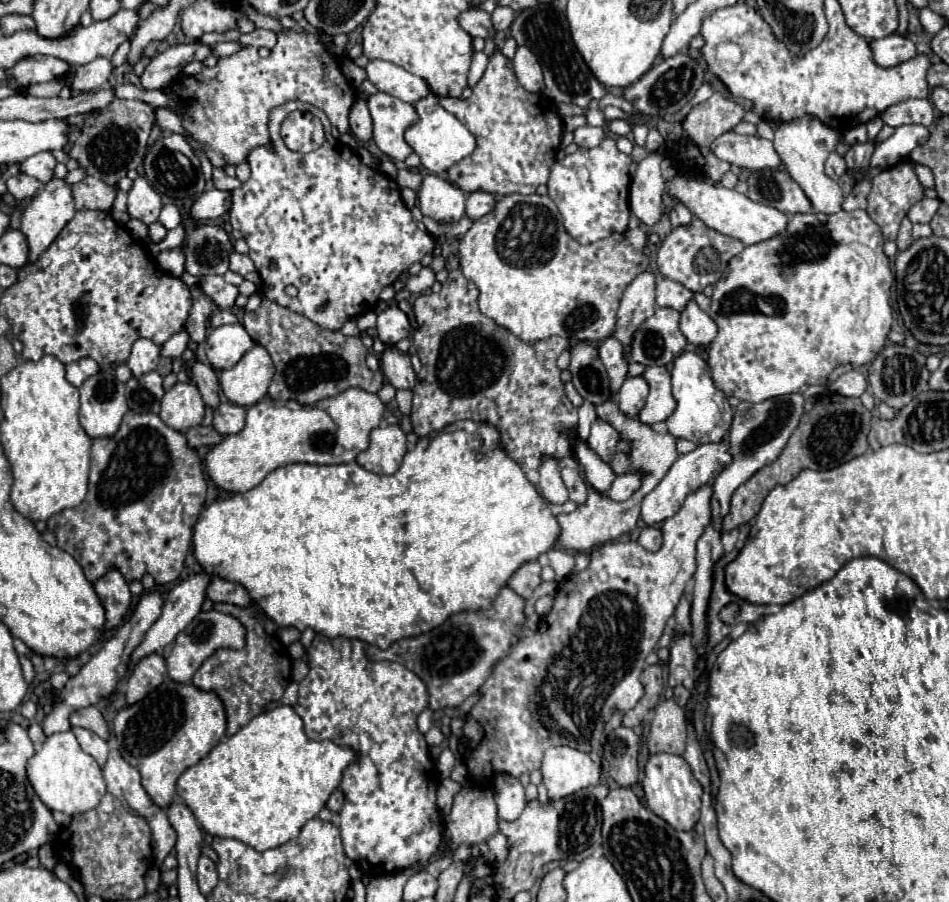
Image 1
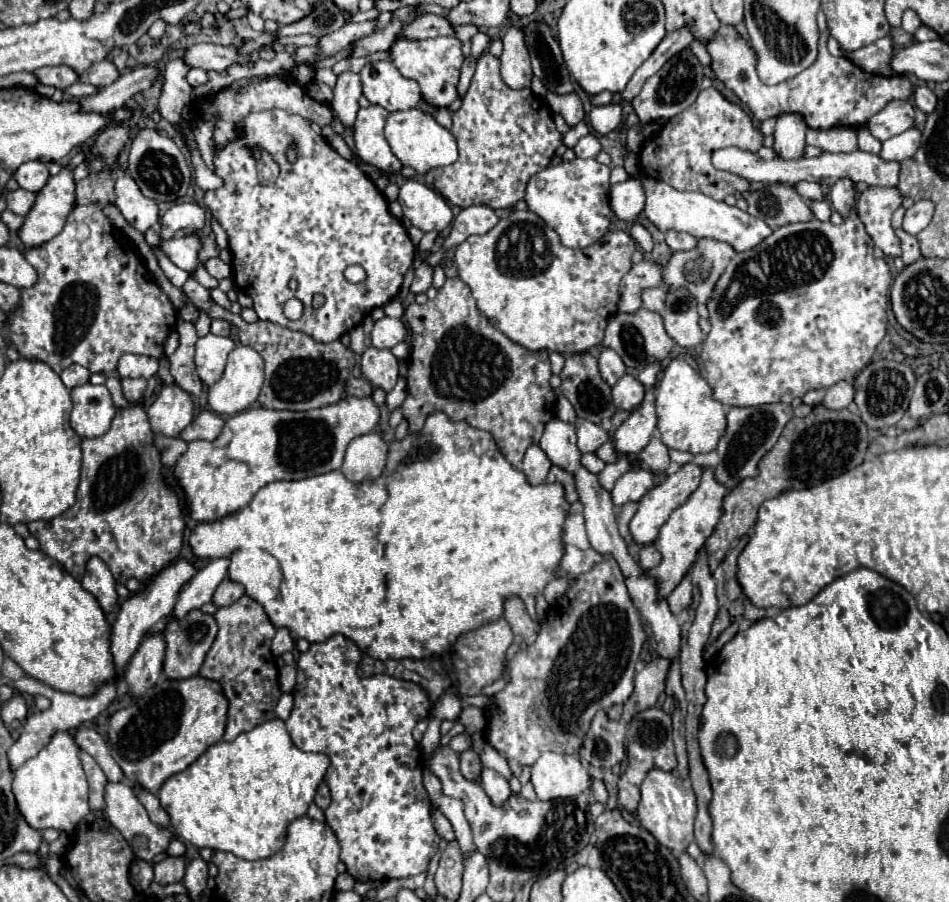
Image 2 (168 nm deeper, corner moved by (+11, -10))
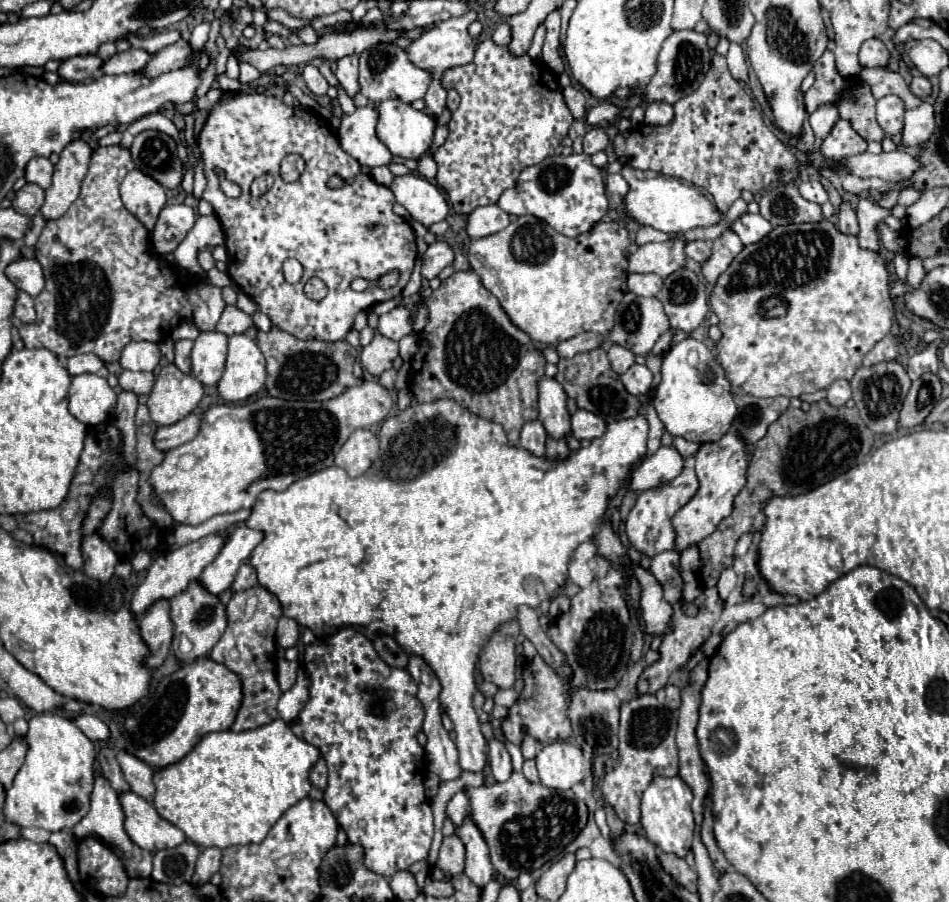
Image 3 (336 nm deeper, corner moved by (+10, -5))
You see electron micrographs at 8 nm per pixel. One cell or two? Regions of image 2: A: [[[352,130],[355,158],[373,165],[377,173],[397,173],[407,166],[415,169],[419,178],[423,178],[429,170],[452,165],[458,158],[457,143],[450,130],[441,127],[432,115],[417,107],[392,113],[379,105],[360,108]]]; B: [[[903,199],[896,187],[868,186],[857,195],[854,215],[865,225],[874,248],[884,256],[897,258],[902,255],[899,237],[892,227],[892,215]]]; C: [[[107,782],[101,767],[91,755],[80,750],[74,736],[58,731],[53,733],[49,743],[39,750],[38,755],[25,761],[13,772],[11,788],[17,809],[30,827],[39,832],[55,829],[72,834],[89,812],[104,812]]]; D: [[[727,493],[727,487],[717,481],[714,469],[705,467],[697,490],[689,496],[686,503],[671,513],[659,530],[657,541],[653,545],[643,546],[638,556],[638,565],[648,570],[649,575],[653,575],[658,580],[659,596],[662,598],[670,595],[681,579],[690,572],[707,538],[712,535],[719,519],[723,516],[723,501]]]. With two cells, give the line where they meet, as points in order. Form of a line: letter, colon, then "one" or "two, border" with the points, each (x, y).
A: two, border (390, 113), (384, 123), (384, 138), (394, 156), (404, 165)
B: one
C: two, border (80, 750), (78, 756), (87, 781), (87, 803), (91, 811)
D: two, border (654, 543), (654, 546), (661, 555), (661, 559), (659, 564), (648, 570)

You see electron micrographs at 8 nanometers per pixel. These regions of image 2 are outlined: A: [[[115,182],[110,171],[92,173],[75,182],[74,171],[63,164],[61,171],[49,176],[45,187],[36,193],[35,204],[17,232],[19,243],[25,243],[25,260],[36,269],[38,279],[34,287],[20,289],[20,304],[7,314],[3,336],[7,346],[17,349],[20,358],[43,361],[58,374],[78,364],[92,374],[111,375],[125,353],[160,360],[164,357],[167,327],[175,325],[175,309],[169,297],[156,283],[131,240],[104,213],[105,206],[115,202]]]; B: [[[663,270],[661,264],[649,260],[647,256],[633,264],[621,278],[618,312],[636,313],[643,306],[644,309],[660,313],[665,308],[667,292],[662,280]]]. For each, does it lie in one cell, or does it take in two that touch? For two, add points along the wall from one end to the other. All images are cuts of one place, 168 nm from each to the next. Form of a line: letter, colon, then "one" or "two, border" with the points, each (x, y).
A: two, border (76, 182), (74, 204), (66, 217), (62, 229), (45, 242), (23, 249)
B: two, border (664, 287), (655, 285), (644, 288), (639, 293), (639, 301), (642, 305)

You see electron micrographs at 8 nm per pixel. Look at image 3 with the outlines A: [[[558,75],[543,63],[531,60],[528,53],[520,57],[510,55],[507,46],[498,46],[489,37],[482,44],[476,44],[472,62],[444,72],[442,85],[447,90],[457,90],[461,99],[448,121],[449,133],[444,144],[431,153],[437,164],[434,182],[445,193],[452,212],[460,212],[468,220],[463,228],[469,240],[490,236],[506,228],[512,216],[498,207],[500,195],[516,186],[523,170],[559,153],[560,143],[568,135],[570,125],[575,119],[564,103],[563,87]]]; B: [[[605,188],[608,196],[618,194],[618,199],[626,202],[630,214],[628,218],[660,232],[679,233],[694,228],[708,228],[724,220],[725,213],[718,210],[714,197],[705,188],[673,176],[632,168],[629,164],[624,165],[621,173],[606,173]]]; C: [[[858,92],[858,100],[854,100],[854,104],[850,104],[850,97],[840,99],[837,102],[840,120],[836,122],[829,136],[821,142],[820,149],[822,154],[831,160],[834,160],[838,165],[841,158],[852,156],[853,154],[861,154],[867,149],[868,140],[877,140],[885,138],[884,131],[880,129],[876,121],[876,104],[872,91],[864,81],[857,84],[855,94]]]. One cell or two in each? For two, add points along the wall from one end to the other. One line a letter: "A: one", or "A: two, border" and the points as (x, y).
A: two, border (496, 204), (478, 205), (465, 217)
B: two, border (621, 173), (629, 188), (621, 199)
C: two, border (840, 118), (845, 119), (862, 138), (867, 140)

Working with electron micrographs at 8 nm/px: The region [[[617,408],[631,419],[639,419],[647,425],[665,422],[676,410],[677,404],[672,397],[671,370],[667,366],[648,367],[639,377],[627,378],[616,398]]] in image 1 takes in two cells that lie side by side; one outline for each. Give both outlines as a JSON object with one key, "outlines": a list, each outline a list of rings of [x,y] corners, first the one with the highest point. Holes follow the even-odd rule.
{"outlines":[[[[648,367],[641,376],[648,383],[649,393],[645,407],[638,416],[639,421],[647,425],[665,422],[677,407],[672,397],[670,367]]],[[[642,376],[627,378],[622,385],[616,398],[617,408],[622,414],[631,419],[638,419],[639,414],[645,407],[648,398],[648,383]]]]}

